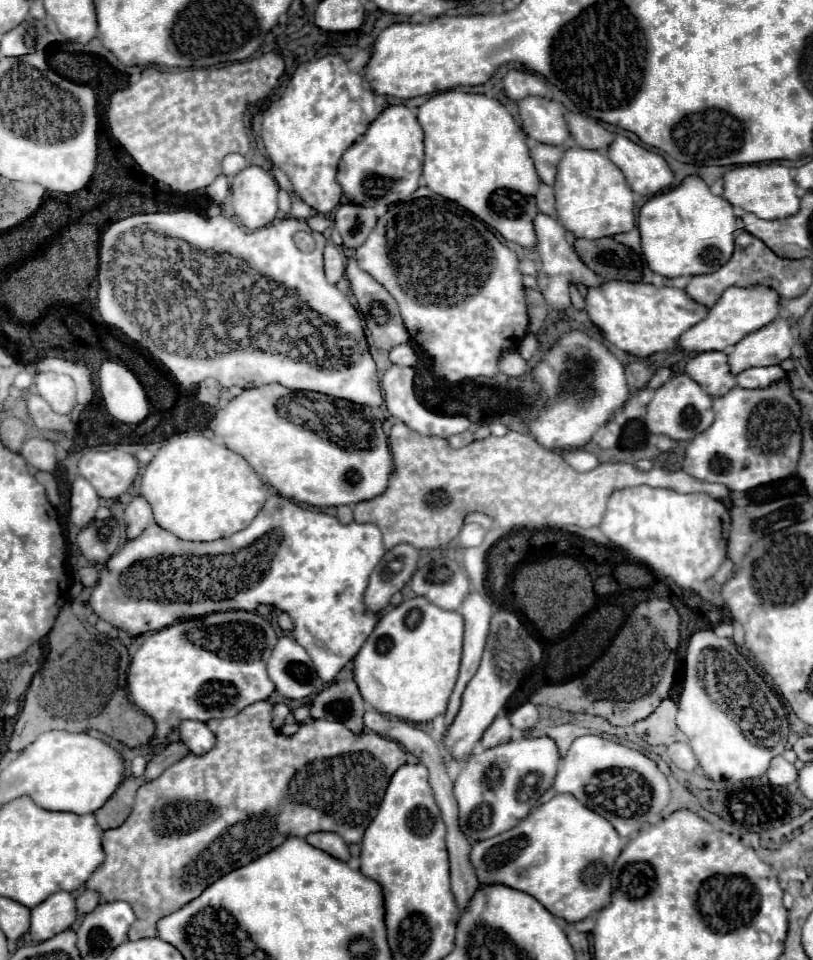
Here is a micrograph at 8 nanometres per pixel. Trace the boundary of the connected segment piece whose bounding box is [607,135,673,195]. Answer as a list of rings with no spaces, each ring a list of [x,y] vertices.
[[[623,135],[615,137],[607,155],[625,173],[631,189],[639,195],[657,195],[673,183],[673,171],[659,153]]]

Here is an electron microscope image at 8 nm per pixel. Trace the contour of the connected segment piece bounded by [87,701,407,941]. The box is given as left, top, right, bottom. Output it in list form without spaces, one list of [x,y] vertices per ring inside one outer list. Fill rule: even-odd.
[[[259,701],[235,717],[207,721],[217,735],[217,745],[205,755],[189,753],[157,779],[143,783],[127,821],[103,833],[107,857],[89,877],[87,889],[99,891],[101,903],[131,903],[137,917],[129,929],[131,941],[157,937],[157,919],[199,897],[203,889],[219,877],[255,861],[291,837],[291,821],[281,813],[297,813],[299,839],[305,839],[313,831],[333,831],[341,835],[345,843],[361,843],[367,825],[379,809],[391,775],[407,763],[407,753],[397,741],[389,741],[373,731],[357,737],[339,721],[303,723],[295,735],[287,737],[271,727],[271,711],[273,707],[267,701]]]

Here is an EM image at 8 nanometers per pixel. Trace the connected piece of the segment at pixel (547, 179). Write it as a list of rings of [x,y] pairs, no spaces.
[[[539,143],[537,147],[531,149],[531,157],[535,161],[537,175],[543,183],[547,183],[547,185],[555,183],[557,165],[559,165],[563,153],[565,153],[565,149],[555,147],[555,145],[543,145],[543,143]]]

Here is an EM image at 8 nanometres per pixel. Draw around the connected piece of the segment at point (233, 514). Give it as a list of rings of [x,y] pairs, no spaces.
[[[177,433],[163,441],[141,477],[141,497],[151,505],[155,523],[187,541],[215,541],[245,529],[265,505],[267,495],[269,487],[241,455],[197,433]]]

